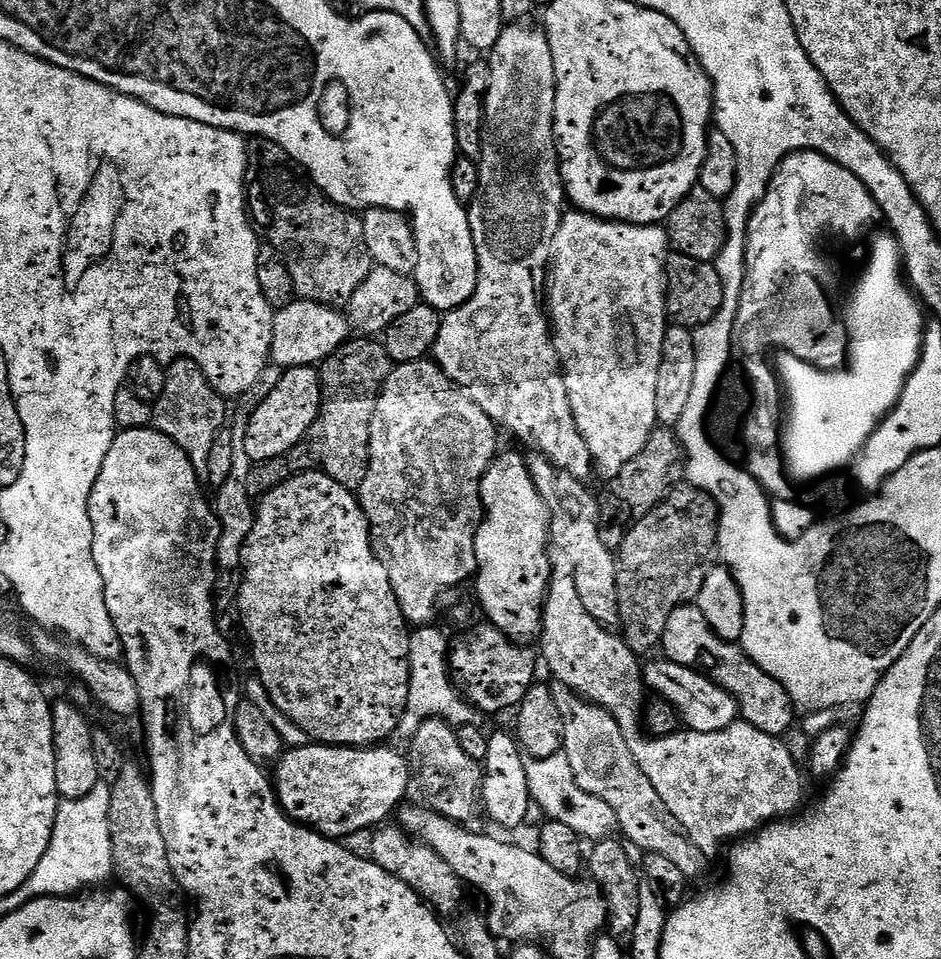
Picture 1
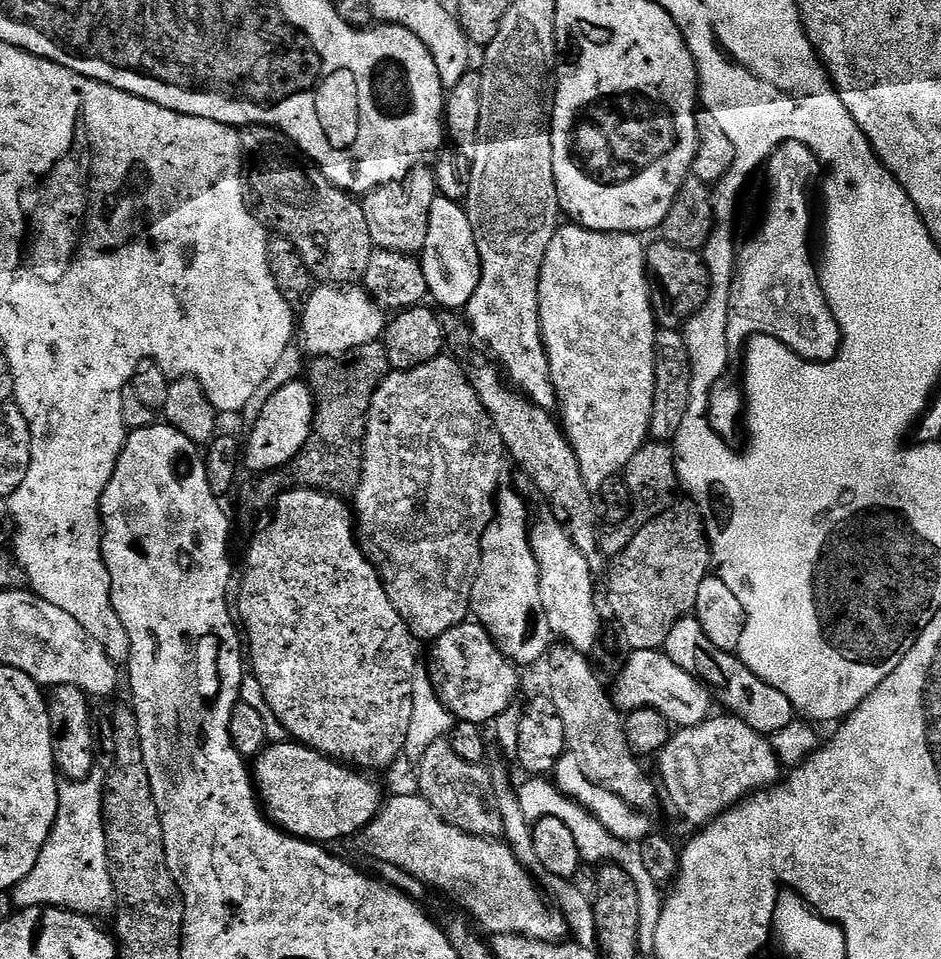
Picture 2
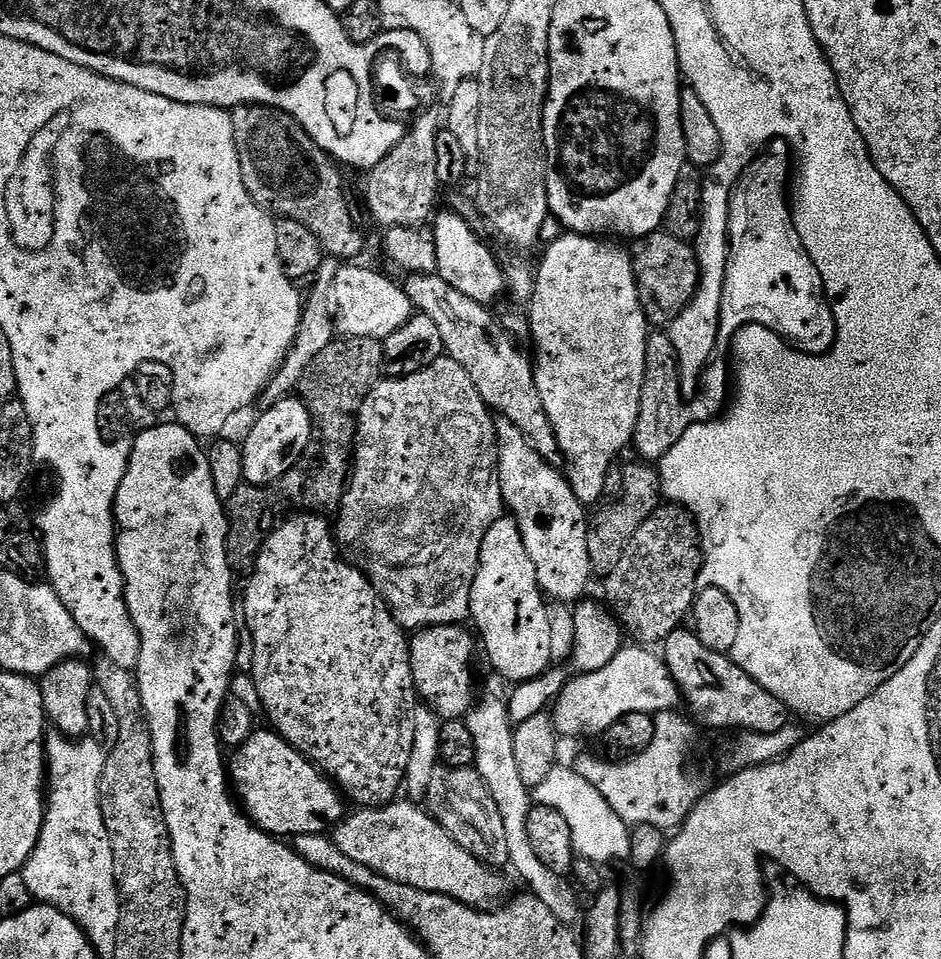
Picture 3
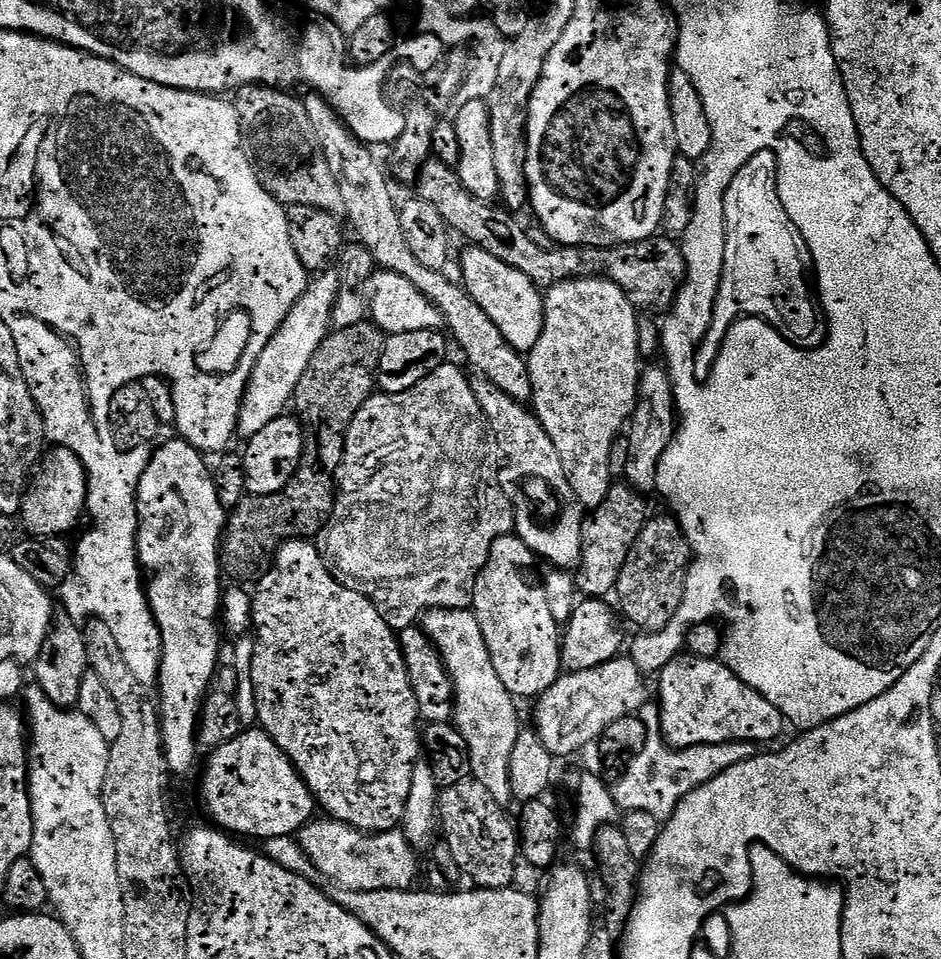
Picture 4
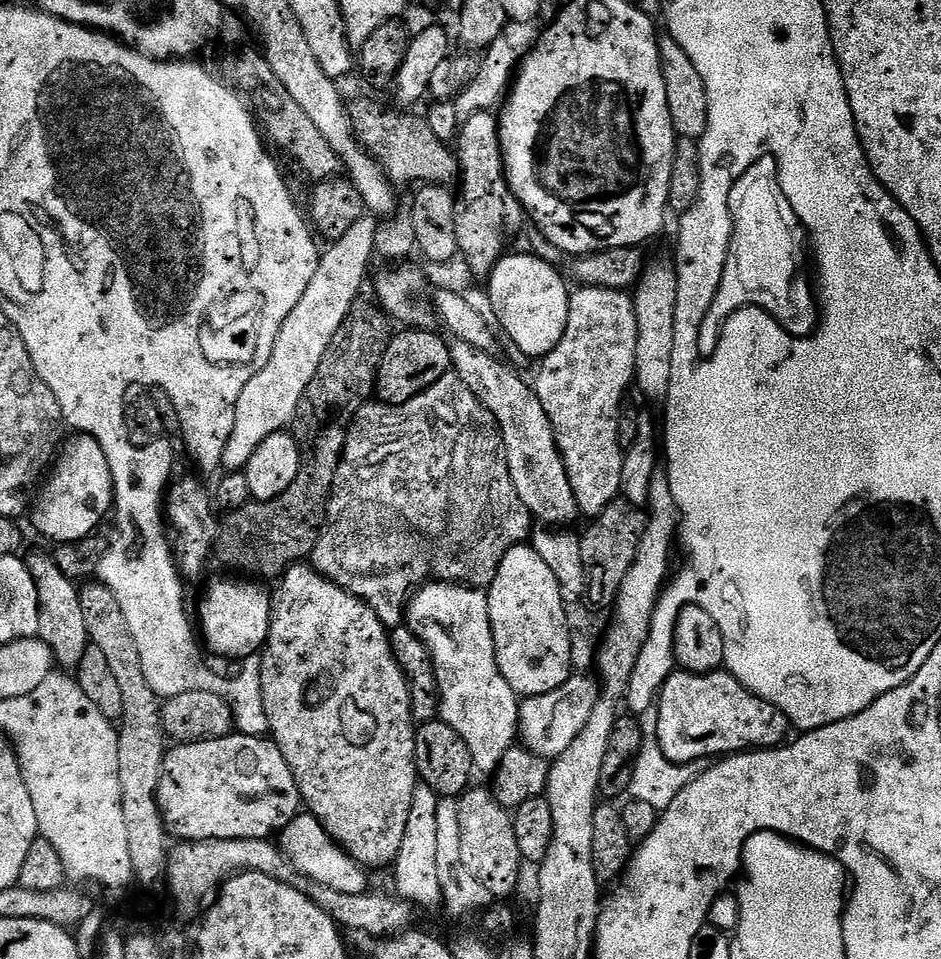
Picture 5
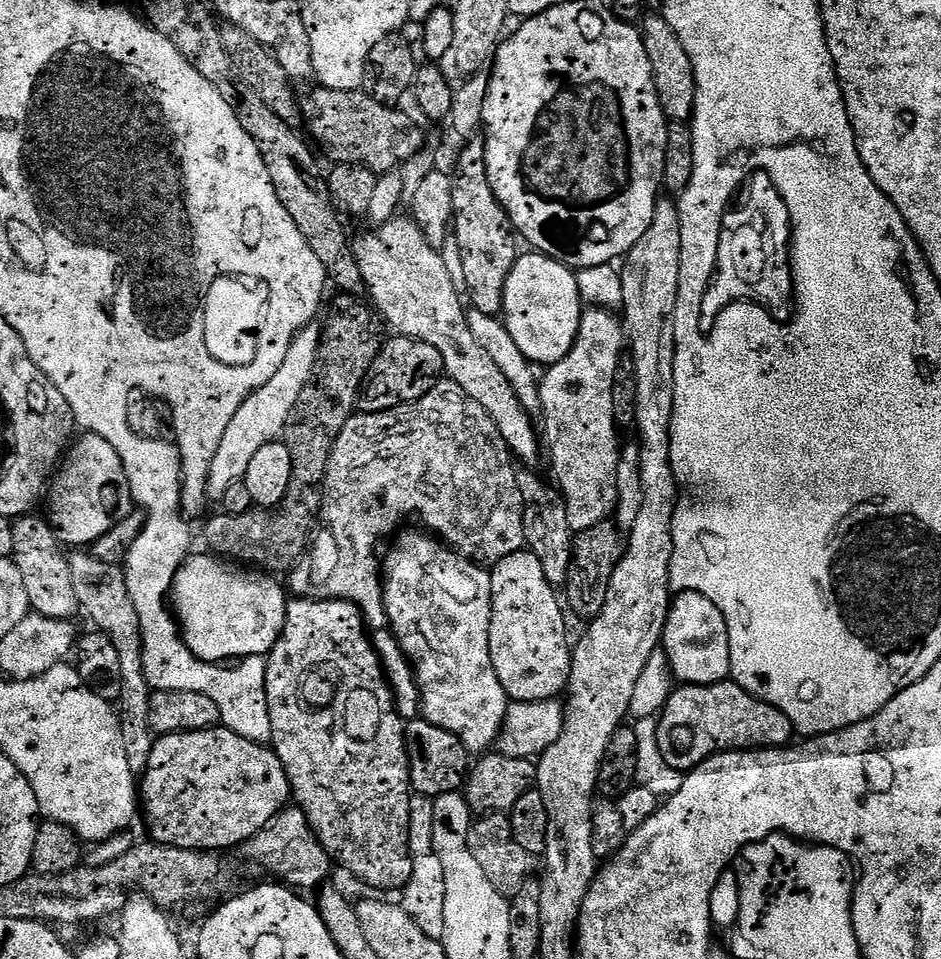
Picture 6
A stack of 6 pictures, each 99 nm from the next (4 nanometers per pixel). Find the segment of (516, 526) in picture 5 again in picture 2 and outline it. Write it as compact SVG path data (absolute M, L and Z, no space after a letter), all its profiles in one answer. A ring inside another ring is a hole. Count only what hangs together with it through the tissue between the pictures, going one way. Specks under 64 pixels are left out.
M441 354L436 360L426 362L426 366L418 366L414 370L389 371L372 395L368 425L364 431L364 464L360 467L360 485L354 497L356 538L365 558L376 567L376 573L384 584L390 602L394 602L394 610L398 610L417 641L433 642L451 627L458 627L469 619L472 612L472 591L480 569L480 547L496 513L496 497L502 488L500 471L504 468L504 460L506 461L506 449L494 422L482 406L478 394L472 389L467 371L463 367L459 368L448 354Z

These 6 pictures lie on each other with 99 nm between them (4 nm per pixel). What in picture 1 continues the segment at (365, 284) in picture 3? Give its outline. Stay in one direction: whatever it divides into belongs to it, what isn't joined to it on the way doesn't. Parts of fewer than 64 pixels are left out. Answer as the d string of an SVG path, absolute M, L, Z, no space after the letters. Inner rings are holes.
M293 299L273 315L271 363L283 370L319 365L349 339L348 330L349 317L343 311L327 304L315 304L312 300Z

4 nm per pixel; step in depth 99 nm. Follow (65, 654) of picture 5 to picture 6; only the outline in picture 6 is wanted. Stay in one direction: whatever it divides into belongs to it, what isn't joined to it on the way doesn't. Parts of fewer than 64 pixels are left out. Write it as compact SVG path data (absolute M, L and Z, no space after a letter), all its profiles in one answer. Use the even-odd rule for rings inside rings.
M36 515L21 516L15 521L11 559L26 582L31 611L38 616L68 622L73 619L72 615L80 612L78 594L74 594L74 581L70 578L68 556L51 524L43 515Z

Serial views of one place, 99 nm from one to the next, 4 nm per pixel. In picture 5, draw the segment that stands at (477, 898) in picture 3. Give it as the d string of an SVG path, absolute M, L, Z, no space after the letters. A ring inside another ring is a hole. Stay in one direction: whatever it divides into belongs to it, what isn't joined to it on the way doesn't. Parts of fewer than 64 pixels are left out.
M301 814L293 818L279 833L278 843L281 850L290 858L296 871L309 876L314 882L330 886L330 890L342 890L342 894L362 894L369 891L369 873L364 865L359 864L346 849L332 839L316 816Z

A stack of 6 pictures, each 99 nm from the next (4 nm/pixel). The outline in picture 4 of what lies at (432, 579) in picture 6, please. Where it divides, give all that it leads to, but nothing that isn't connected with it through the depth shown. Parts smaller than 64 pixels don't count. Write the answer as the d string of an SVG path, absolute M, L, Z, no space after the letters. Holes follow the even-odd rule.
M434 608L431 612L424 613L422 629L436 645L440 656L452 679L455 691L454 723L456 728L466 738L466 746L470 750L470 766L472 767L471 779L482 782L498 803L508 806L513 803L512 790L512 755L514 742L518 742L518 734L522 731L520 716L516 713L517 701L502 686L502 678L494 671L494 662L490 662L490 650L486 650L486 638L482 636L482 626L475 612L467 608Z

